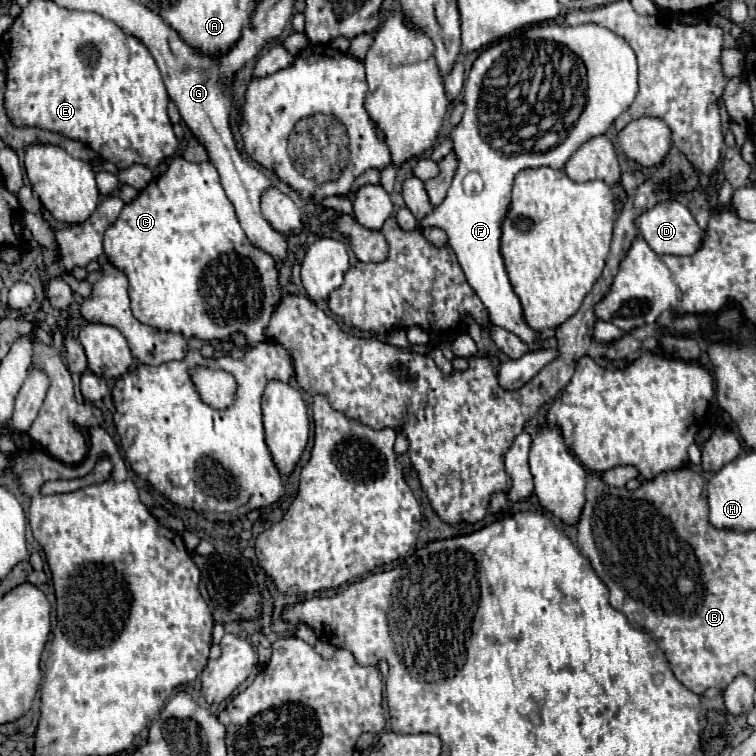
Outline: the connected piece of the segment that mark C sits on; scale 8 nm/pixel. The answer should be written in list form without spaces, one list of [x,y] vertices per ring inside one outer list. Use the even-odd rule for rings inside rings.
[[[175,156],[169,162],[167,170],[159,178],[151,180],[147,184],[147,188],[143,188],[133,202],[125,204],[123,212],[119,214],[119,220],[111,228],[107,228],[107,232],[103,236],[103,248],[105,248],[109,264],[113,264],[117,270],[121,270],[127,276],[127,280],[129,280],[129,298],[131,298],[131,312],[133,312],[133,316],[141,324],[155,326],[155,328],[165,330],[165,332],[177,332],[177,334],[183,334],[185,338],[199,338],[199,340],[231,342],[231,336],[235,332],[243,334],[247,338],[249,346],[255,346],[255,344],[261,344],[261,342],[267,340],[265,330],[267,330],[269,318],[271,318],[275,306],[279,304],[279,300],[282,298],[282,289],[278,280],[279,271],[272,256],[253,246],[247,240],[247,236],[245,236],[245,232],[243,232],[243,228],[241,228],[241,224],[239,224],[239,220],[235,216],[235,208],[233,208],[231,200],[227,200],[227,194],[225,194],[221,182],[219,182],[217,168],[209,161],[193,163],[187,162],[181,156]],[[249,260],[255,266],[255,272],[249,272]]]

